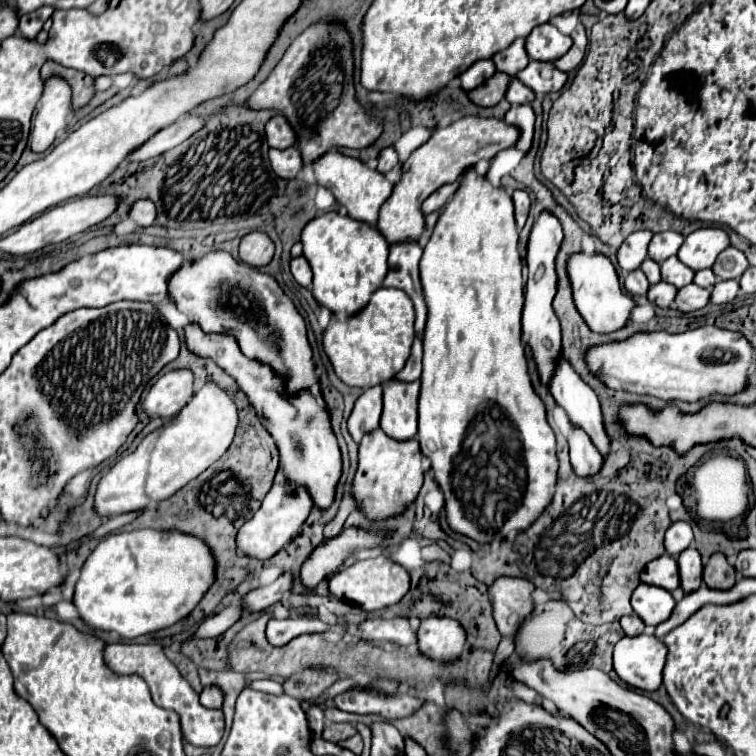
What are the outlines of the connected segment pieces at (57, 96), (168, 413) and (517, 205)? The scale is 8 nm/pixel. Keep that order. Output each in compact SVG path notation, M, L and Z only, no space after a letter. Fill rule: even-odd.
M52 77L48 83L44 83L44 93L40 99L40 109L34 115L32 121L32 151L44 153L48 151L54 141L60 137L60 133L66 129L66 119L72 113L70 111L70 85L60 79Z
M176 369L176 371L168 371L166 375L162 375L150 389L146 401L144 401L144 409L146 413L152 415L160 415L160 417L174 417L180 413L180 409L184 405L188 405L188 401L194 395L194 373L190 369Z
M514 191L512 193L512 201L514 201L514 215L516 215L516 225L518 229L524 227L526 219L528 219L528 211L530 211L530 197L526 191Z

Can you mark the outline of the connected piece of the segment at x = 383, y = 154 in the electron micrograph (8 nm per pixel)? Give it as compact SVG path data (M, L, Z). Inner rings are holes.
M392 145L380 151L380 155L378 155L378 171L380 171L380 173L386 173L386 171L388 171L390 167L394 167L396 163L398 163L398 155L396 155L396 151L394 151Z

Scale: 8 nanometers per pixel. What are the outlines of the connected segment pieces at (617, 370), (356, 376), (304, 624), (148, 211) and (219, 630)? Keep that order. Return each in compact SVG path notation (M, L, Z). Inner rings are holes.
M712 325L678 335L666 331L640 333L622 343L592 347L586 353L590 371L594 371L608 387L654 395L666 401L698 401L714 393L734 395L746 385L750 359L752 347L740 333Z
M378 289L370 303L356 313L350 319L336 319L336 315L332 315L330 325L324 333L324 351L332 361L332 367L336 371L336 375L350 387L360 387L360 389L368 389L374 385L382 385L388 379L392 379L404 365L406 359L410 357L410 347L414 341L414 305L410 301L410 297L400 291L400 289Z
M300 615L300 617L290 617L290 619L270 619L266 627L266 639L270 645L286 645L298 635L310 633L310 617Z
M142 199L136 201L132 211L130 211L130 219L134 219L140 227L150 227L156 221L156 207L150 199Z
M242 603L222 609L218 615L212 615L212 617L202 621L202 625L196 631L196 637L218 637L218 635L222 635L226 629L230 629L244 615L244 611L246 609Z

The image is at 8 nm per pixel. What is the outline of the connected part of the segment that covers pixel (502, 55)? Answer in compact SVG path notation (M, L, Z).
M516 39L510 47L506 47L506 51L498 51L498 55L492 55L492 61L496 65L496 71L514 77L530 63L530 57L524 49L524 39Z

